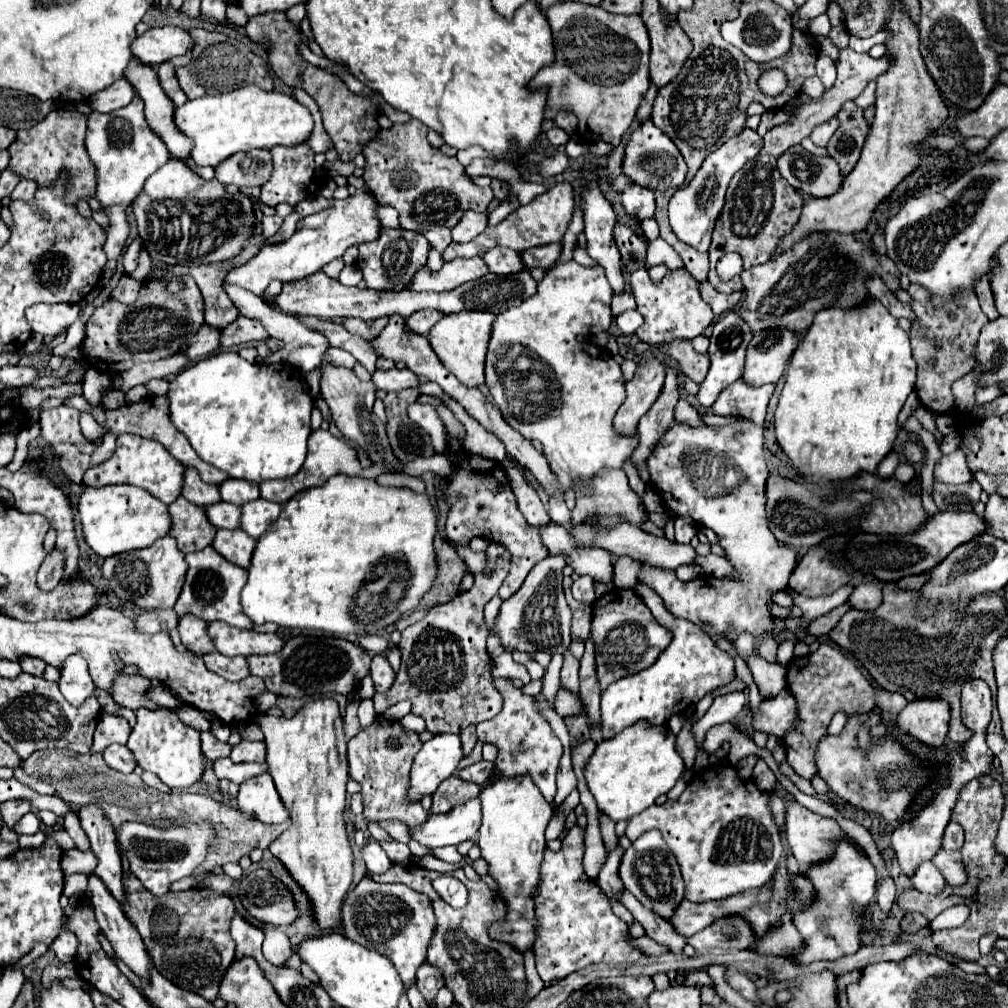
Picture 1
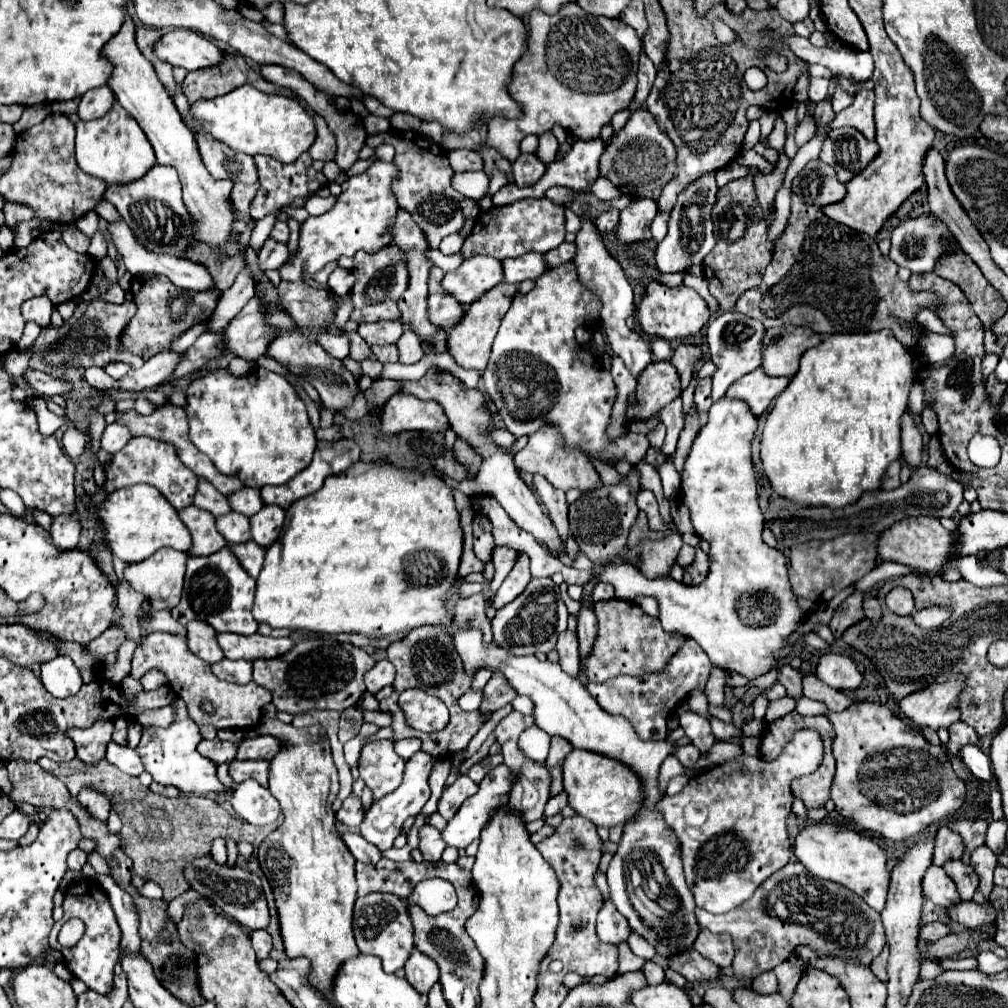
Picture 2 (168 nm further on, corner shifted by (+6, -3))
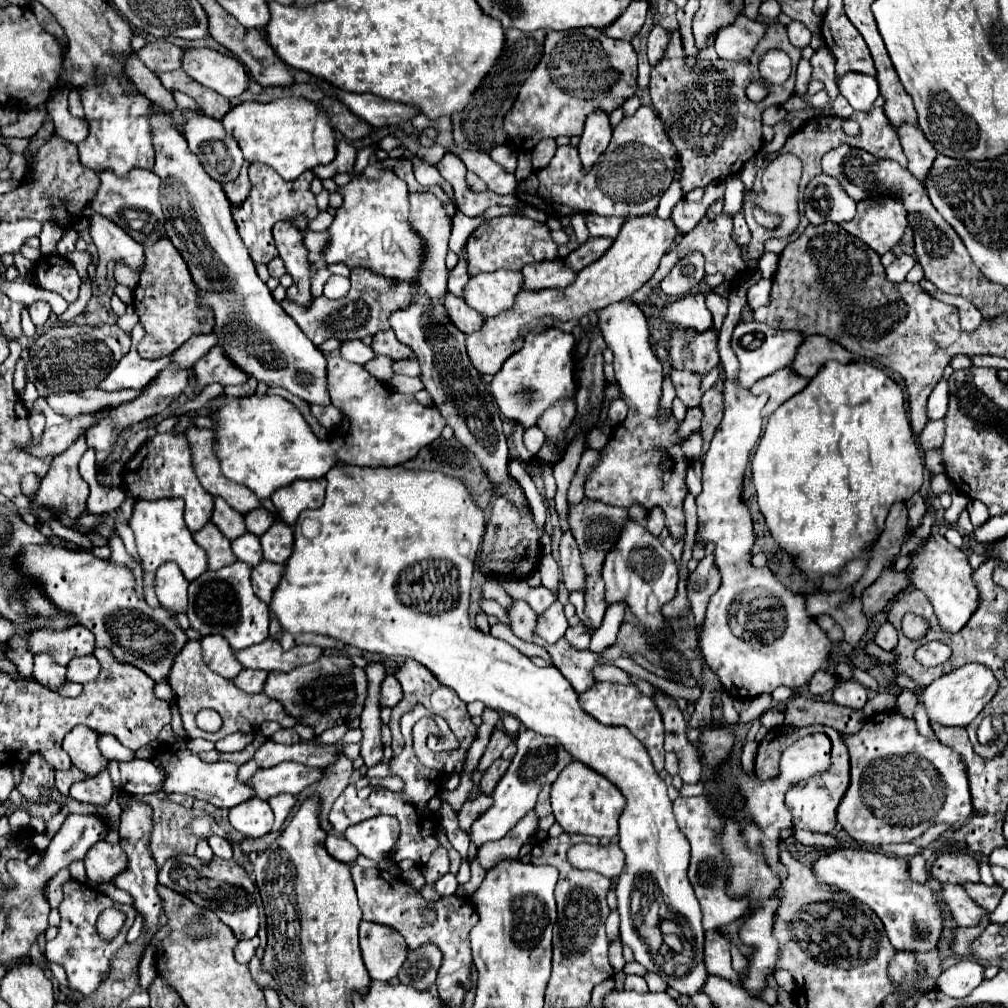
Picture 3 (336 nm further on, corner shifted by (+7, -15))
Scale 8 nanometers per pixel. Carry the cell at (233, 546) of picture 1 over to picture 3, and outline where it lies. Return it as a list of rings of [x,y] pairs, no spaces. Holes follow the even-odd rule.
[[[261,561],[259,565],[253,567],[251,571],[251,583],[253,583],[253,591],[255,595],[269,603],[271,601],[271,593],[275,589],[275,585],[279,583],[283,575],[283,565],[279,563],[271,563],[271,561]]]

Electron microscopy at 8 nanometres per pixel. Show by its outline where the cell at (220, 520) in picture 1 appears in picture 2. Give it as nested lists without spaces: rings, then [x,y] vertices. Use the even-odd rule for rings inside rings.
[[[236,511],[222,515],[216,519],[218,531],[226,537],[226,541],[230,545],[238,545],[238,543],[248,543],[252,541],[252,533],[250,533],[250,519],[246,515],[240,515]]]

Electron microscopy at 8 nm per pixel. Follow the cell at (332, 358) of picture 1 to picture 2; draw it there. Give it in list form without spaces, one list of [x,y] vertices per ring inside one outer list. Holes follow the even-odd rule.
[[[362,361],[362,371],[366,373],[366,375],[370,375],[370,377],[374,377],[374,381],[376,379],[380,379],[380,375],[382,375],[382,363],[380,361]]]

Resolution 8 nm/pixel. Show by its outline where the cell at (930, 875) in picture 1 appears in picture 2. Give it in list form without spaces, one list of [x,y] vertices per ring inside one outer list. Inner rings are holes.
[[[930,865],[924,881],[922,881],[922,891],[928,899],[932,899],[936,905],[942,907],[954,907],[956,903],[962,903],[956,883],[948,877],[948,873],[942,867]]]

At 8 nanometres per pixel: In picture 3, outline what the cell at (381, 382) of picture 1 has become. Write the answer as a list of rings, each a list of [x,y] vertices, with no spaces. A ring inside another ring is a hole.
[[[419,291],[417,301],[411,303],[407,309],[395,311],[389,321],[397,339],[411,347],[411,351],[417,355],[421,367],[419,379],[423,381],[425,391],[433,397],[435,409],[455,431],[455,439],[463,443],[467,451],[477,455],[483,471],[495,487],[495,493],[503,499],[511,499],[515,507],[527,507],[527,497],[519,481],[509,473],[509,449],[505,433],[501,429],[499,407],[495,407],[487,385],[471,365],[465,351],[465,335],[445,315],[441,299],[431,301],[423,295],[423,291]]]

